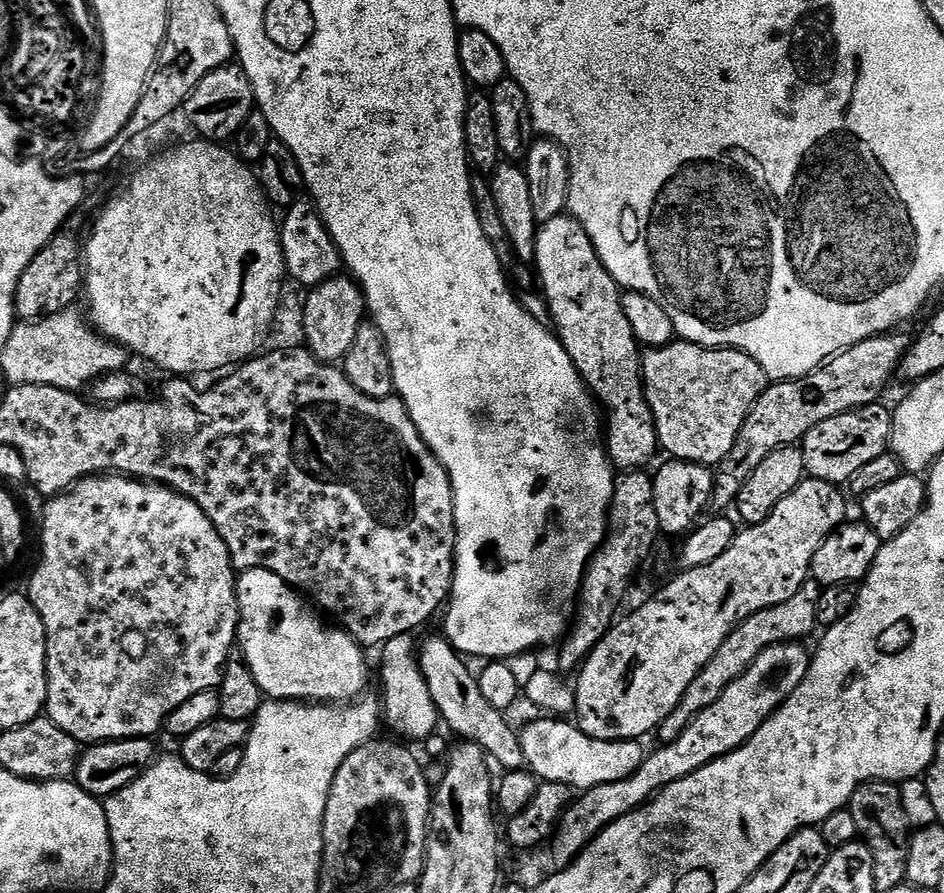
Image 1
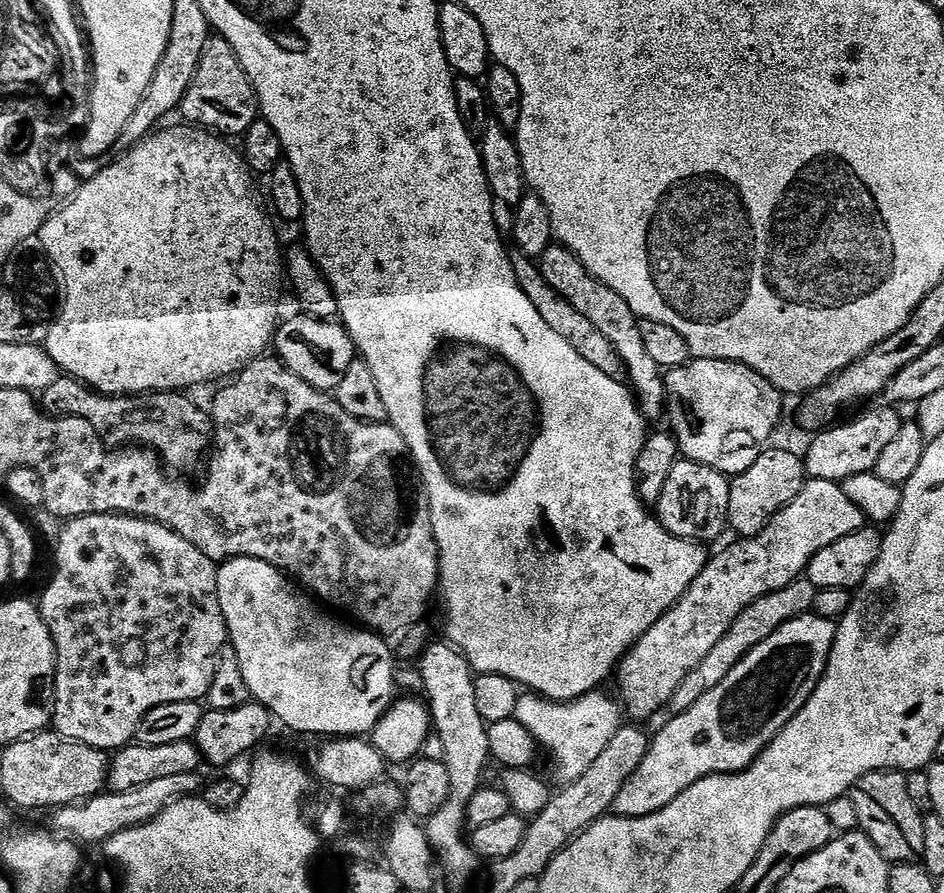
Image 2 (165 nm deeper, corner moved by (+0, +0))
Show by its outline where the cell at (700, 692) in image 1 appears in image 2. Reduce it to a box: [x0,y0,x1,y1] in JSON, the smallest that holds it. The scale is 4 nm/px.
[667,578,817,716]

